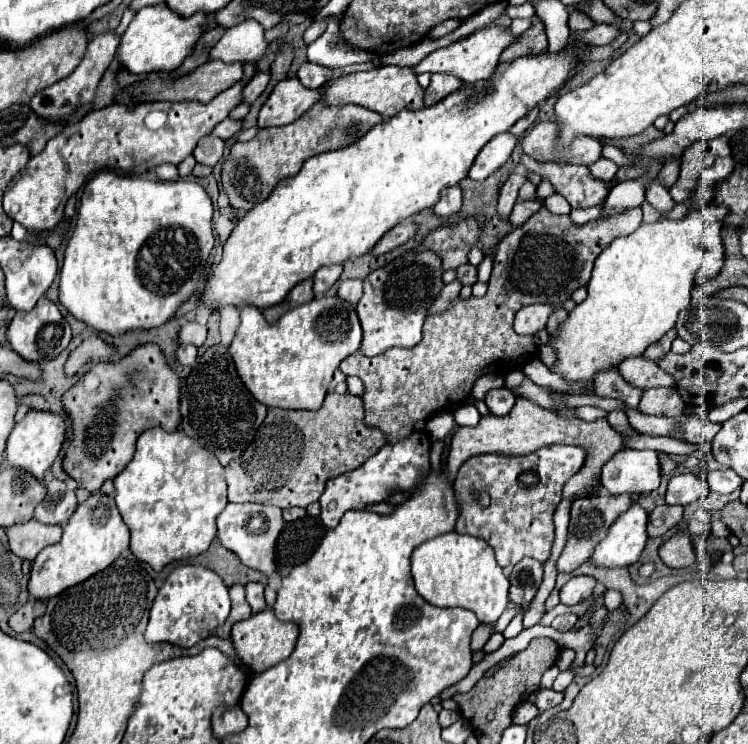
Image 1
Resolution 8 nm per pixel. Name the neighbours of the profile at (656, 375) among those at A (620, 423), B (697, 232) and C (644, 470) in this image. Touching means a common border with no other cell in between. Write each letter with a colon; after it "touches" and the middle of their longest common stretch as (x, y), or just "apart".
A: apart
B: touches (629, 357)
C: apart

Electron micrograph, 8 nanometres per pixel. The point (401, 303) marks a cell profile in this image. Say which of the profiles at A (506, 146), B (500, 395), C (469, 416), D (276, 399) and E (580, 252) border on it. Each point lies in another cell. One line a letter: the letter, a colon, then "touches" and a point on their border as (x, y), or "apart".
A: apart
B: apart
C: apart
D: touches (360, 325)
E: touches (397, 346)

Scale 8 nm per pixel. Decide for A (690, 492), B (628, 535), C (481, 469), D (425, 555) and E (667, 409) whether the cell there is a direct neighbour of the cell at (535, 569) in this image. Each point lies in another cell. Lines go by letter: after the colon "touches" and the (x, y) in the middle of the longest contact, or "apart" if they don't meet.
A: apart
B: apart
C: touches (525, 557)
D: touches (508, 589)
E: apart

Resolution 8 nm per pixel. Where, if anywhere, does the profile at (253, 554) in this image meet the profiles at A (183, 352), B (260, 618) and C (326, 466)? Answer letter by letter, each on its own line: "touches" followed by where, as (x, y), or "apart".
A: apart
B: apart
C: touches (256, 503)

